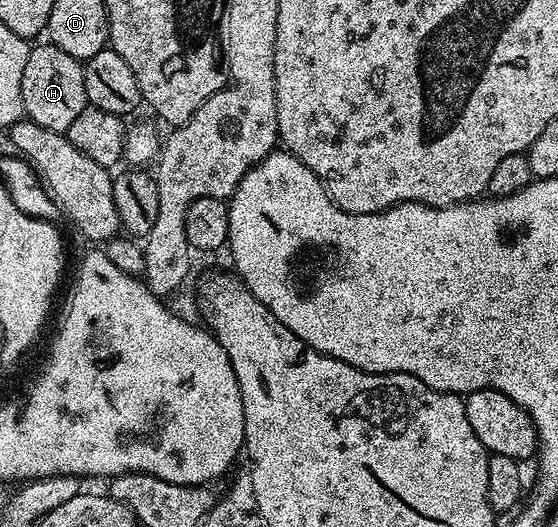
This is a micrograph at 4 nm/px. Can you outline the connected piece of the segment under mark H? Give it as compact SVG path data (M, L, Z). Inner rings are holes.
M35 44L28 55L28 63L24 63L24 75L20 75L23 114L40 123L40 127L48 127L48 131L66 134L76 115L88 108L82 66L83 62L68 55L68 51L60 51L60 47Z

